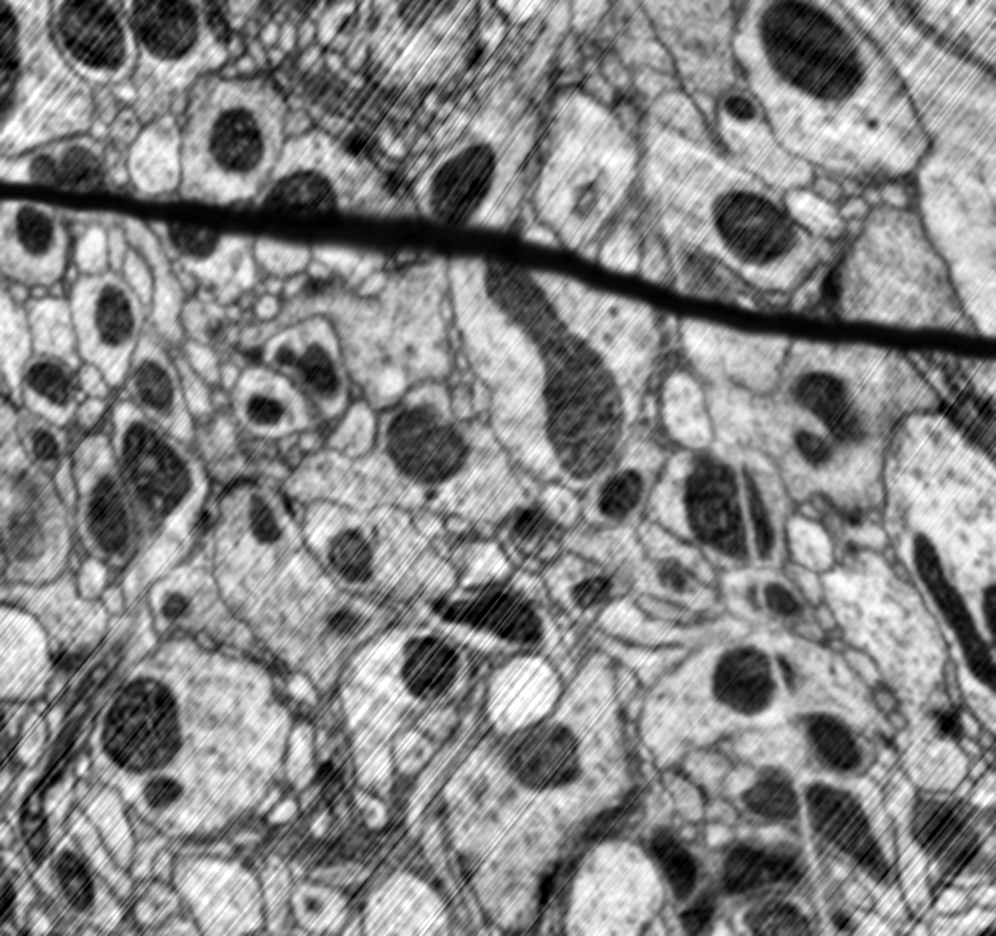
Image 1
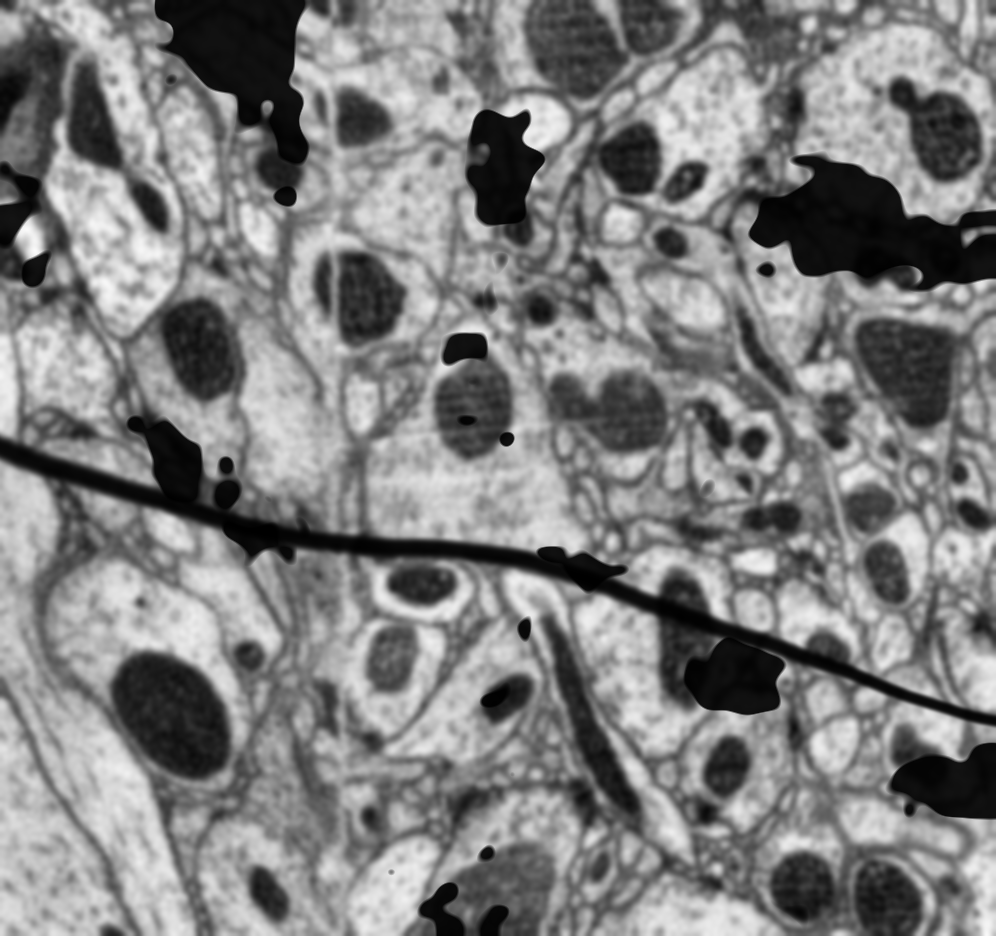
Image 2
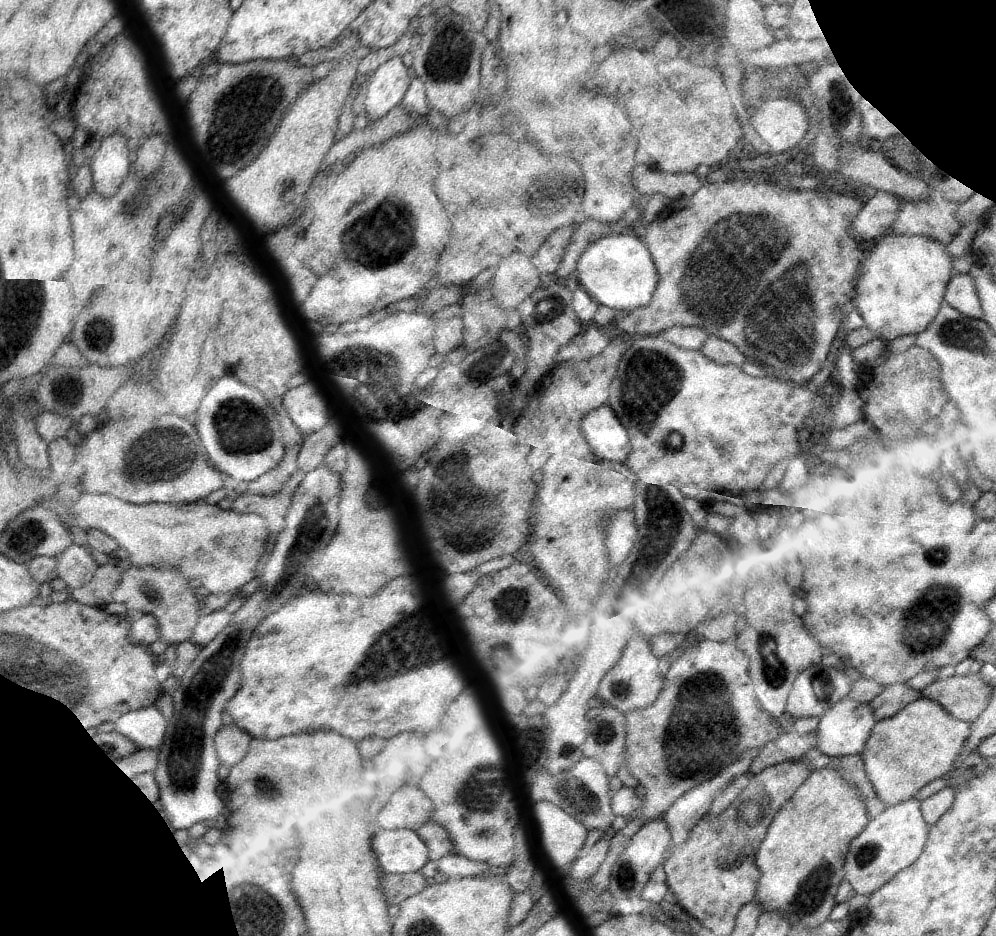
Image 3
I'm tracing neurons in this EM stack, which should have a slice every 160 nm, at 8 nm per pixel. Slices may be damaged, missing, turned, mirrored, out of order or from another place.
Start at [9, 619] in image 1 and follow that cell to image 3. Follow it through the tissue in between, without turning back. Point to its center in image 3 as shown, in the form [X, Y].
[907, 753]

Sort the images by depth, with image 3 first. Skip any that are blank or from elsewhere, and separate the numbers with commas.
3, 2, 1

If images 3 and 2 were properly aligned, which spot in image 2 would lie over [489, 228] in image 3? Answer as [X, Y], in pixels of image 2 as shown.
[424, 227]

